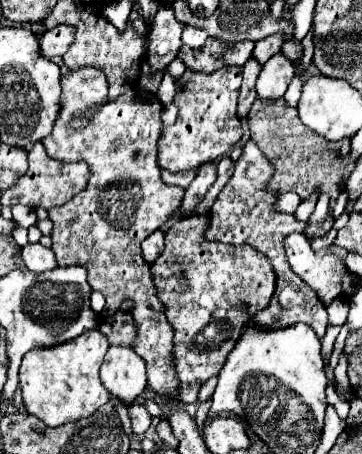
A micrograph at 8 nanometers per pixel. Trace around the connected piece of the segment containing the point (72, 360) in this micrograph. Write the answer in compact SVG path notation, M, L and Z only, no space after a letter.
M90 329L60 347L30 351L22 359L20 367L22 403L26 411L30 415L36 415L48 427L60 427L64 423L90 417L98 407L110 401L110 395L98 377L106 349L108 341L104 335L98 329Z

